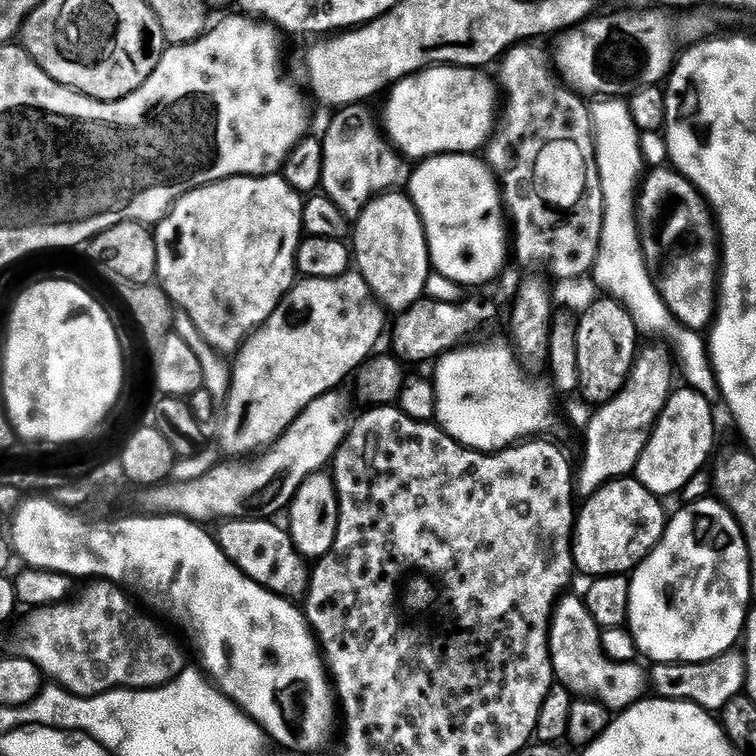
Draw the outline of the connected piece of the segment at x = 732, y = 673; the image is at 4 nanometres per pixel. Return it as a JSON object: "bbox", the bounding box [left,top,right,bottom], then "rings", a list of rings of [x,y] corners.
{"bbox":[646,651,746,714],"rings":[[[743,651],[723,652],[714,660],[697,664],[658,664],[653,663],[646,672],[646,680],[661,700],[685,700],[716,714],[724,709],[735,696],[741,695],[746,682]]]}

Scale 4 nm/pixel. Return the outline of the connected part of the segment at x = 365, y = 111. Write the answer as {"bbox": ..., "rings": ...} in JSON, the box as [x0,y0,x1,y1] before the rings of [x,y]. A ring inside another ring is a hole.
{"bbox":[322,104,412,218],"rings":[[[349,104],[333,116],[336,117],[329,122],[328,129],[322,135],[322,192],[332,199],[338,210],[342,210],[349,218],[356,218],[373,200],[387,196],[389,192],[407,189],[412,168],[409,161],[384,139],[379,125],[374,124],[368,106]]]}

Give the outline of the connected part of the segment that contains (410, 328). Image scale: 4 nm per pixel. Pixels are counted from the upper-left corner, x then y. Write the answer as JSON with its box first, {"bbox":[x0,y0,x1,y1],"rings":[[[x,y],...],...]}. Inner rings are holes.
{"bbox":[390,298,496,365],"rings":[[[425,298],[404,313],[397,315],[396,325],[393,328],[391,325],[390,328],[393,348],[391,351],[409,365],[420,364],[423,360],[435,362],[447,352],[457,351],[471,332],[486,327],[496,316],[496,304],[492,300],[462,300],[453,302]]]}

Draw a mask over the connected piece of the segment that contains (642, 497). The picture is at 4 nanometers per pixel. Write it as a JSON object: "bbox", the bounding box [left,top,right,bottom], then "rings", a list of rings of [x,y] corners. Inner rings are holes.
{"bbox":[572,478,670,578],"rings":[[[635,478],[611,480],[601,486],[594,495],[587,497],[579,505],[572,541],[572,562],[577,573],[585,572],[588,578],[597,576],[622,576],[631,573],[658,546],[664,537],[664,531],[670,519],[669,513],[664,513],[661,497],[655,496],[642,482]]]}

